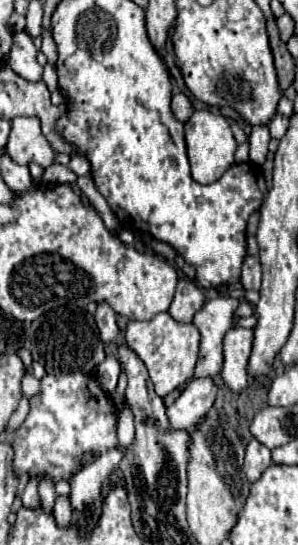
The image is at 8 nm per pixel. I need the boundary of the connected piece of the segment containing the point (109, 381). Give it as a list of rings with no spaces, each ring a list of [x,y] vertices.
[[[107,356],[106,359],[97,367],[99,373],[99,387],[105,393],[113,393],[117,387],[117,379],[121,373],[121,365],[113,356]]]

